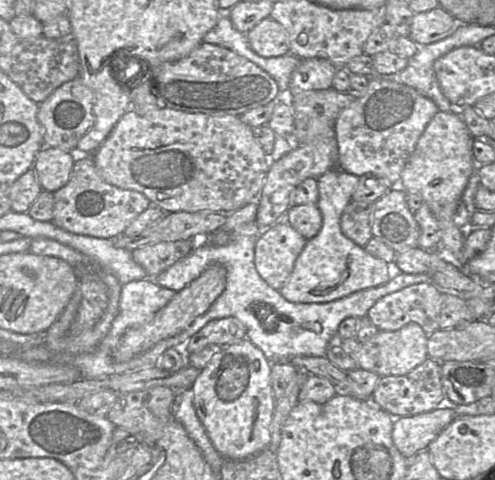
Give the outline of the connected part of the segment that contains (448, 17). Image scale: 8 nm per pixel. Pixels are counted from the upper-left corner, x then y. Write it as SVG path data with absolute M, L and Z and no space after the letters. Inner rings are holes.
M444 8L415 13L409 37L419 46L431 44L452 35L459 22Z

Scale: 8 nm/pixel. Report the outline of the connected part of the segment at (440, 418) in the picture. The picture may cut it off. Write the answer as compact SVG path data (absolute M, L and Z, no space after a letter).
M442 406L414 416L395 418L392 441L398 451L408 460L424 450L429 444L458 417L454 406Z

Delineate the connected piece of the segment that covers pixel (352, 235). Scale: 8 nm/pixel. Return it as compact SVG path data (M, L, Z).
M351 200L340 219L343 235L361 247L364 247L373 237L371 231L372 206L372 202Z

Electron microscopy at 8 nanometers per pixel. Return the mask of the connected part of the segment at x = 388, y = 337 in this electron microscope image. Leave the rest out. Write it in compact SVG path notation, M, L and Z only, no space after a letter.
M409 323L397 331L379 330L375 336L366 342L359 343L357 348L357 368L373 372L379 377L405 375L428 358L427 340L427 334L416 323Z

